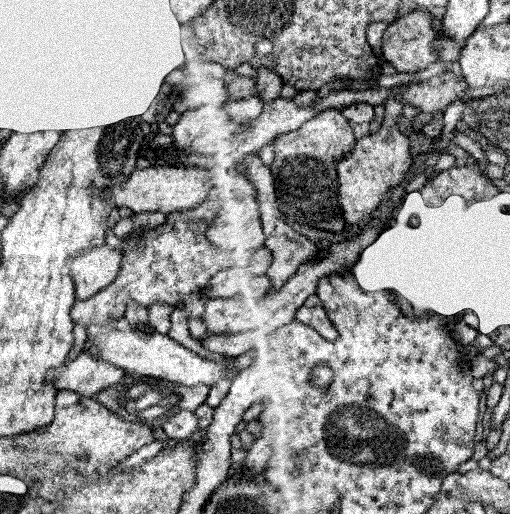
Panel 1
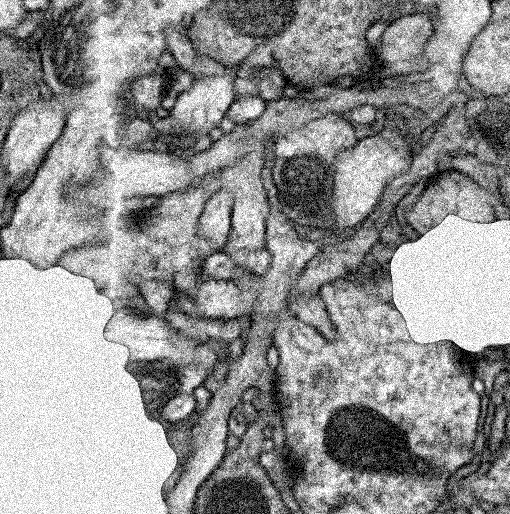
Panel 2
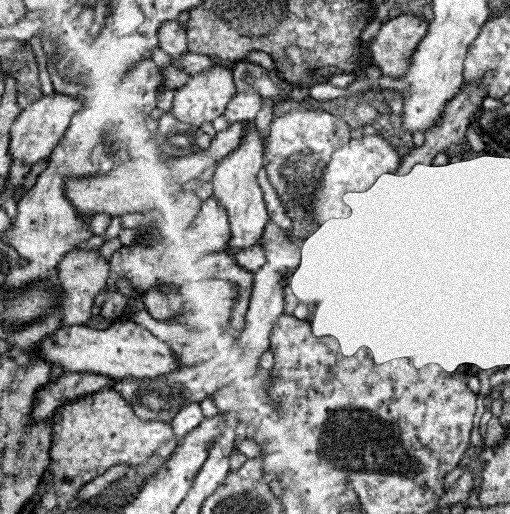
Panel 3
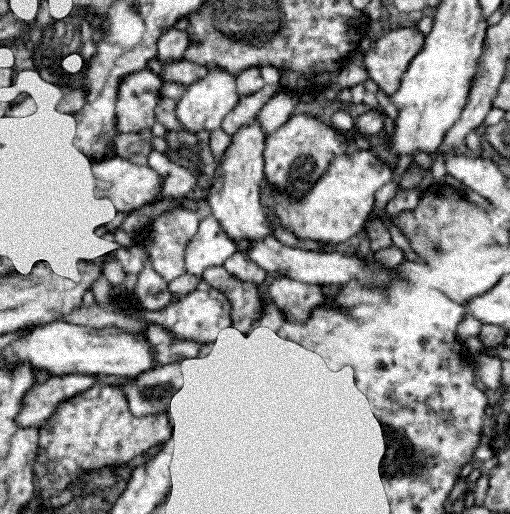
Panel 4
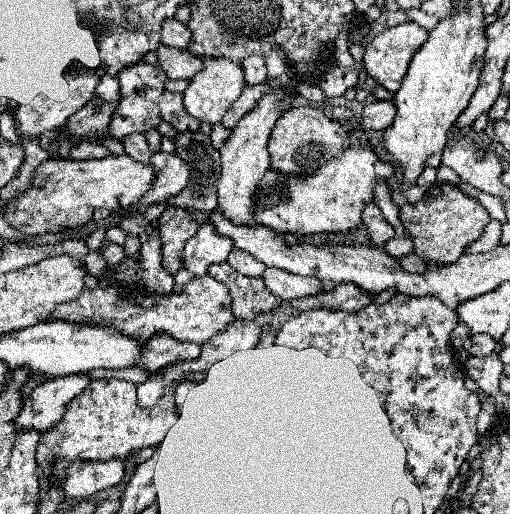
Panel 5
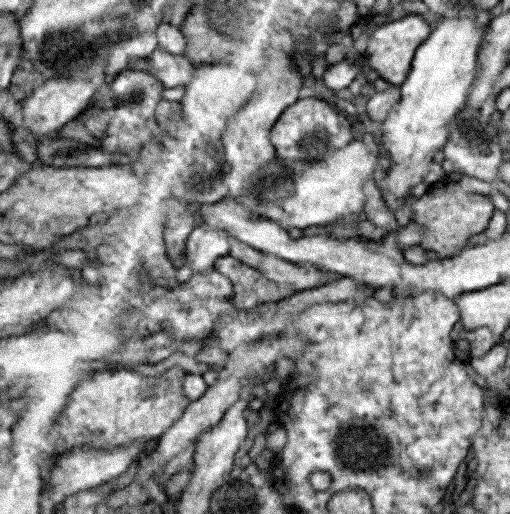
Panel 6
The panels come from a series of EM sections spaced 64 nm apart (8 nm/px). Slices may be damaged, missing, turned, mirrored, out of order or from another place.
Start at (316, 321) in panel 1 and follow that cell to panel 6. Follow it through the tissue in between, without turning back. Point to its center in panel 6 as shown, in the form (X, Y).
(303, 275)

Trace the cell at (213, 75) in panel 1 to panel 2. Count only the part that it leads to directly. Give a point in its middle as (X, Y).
(201, 68)

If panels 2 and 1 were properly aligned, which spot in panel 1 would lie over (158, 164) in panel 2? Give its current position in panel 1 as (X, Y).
(162, 181)

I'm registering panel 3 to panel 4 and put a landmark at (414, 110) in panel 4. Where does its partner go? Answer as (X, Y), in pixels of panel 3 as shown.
(414, 97)

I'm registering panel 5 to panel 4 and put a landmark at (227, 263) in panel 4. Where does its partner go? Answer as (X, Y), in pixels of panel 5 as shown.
(231, 258)

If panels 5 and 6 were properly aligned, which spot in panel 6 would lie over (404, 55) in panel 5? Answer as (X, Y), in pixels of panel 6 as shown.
(408, 47)

